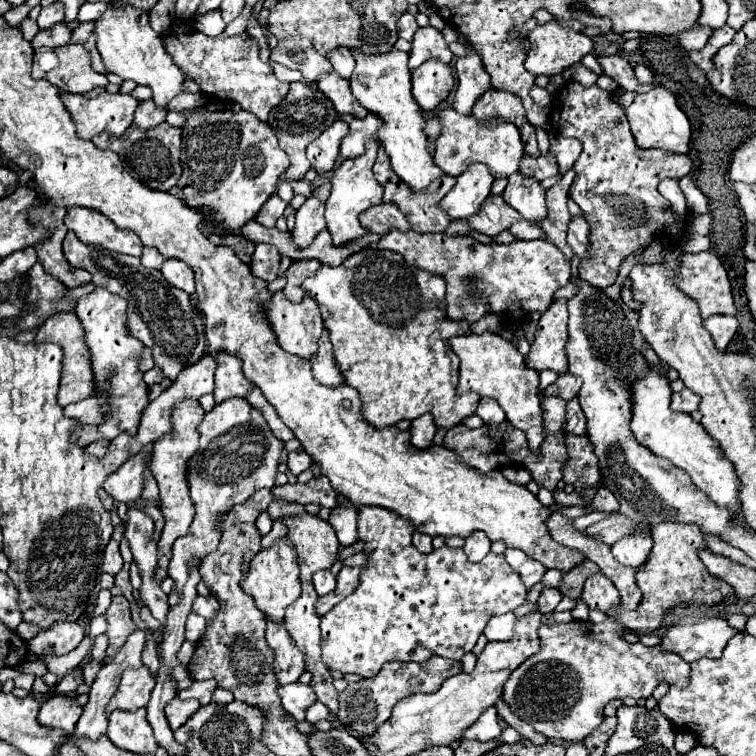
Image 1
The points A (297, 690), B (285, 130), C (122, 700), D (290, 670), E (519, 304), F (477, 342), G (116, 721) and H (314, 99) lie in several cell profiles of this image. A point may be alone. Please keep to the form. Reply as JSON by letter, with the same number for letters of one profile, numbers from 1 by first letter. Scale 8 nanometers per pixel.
{"A":1,"B":2,"C":3,"D":4,"E":5,"F":6,"G":7,"H":2}

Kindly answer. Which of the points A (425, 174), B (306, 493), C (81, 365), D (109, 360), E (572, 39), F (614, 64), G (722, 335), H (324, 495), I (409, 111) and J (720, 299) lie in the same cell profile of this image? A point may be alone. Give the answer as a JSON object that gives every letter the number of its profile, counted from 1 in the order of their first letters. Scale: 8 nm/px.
{"A":1,"B":2,"C":3,"D":4,"E":5,"F":6,"G":7,"H":2,"I":1,"J":8}

